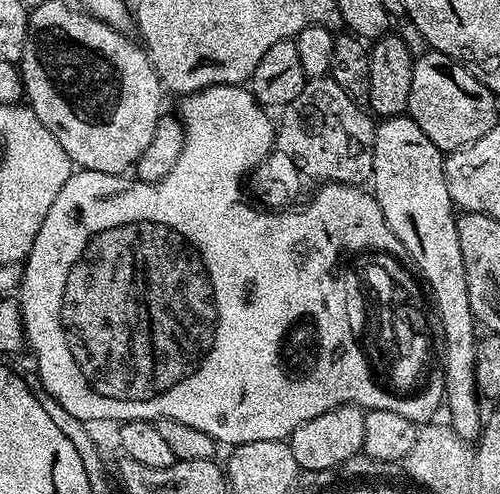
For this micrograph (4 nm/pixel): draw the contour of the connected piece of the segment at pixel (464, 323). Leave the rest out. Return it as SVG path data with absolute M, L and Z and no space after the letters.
M409 114L382 119L374 128L370 179L374 183L374 200L384 213L388 229L392 229L402 251L424 280L438 313L438 323L442 327L442 368L446 386L444 411L450 414L448 425L461 439L477 440L484 422L484 403L476 377L480 335L474 332L476 320L468 301L468 281L460 253L456 208L450 200L446 184L444 152L428 141L424 129L420 129Z

